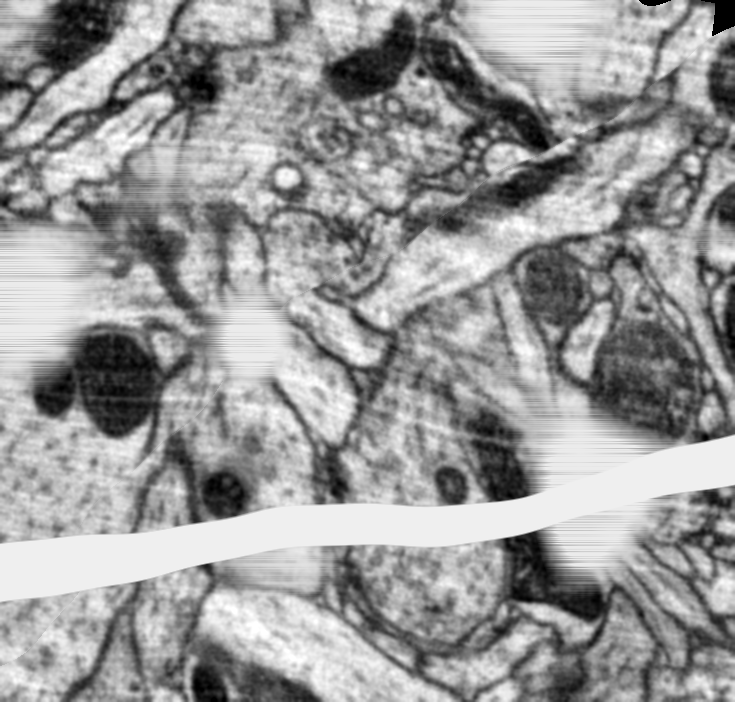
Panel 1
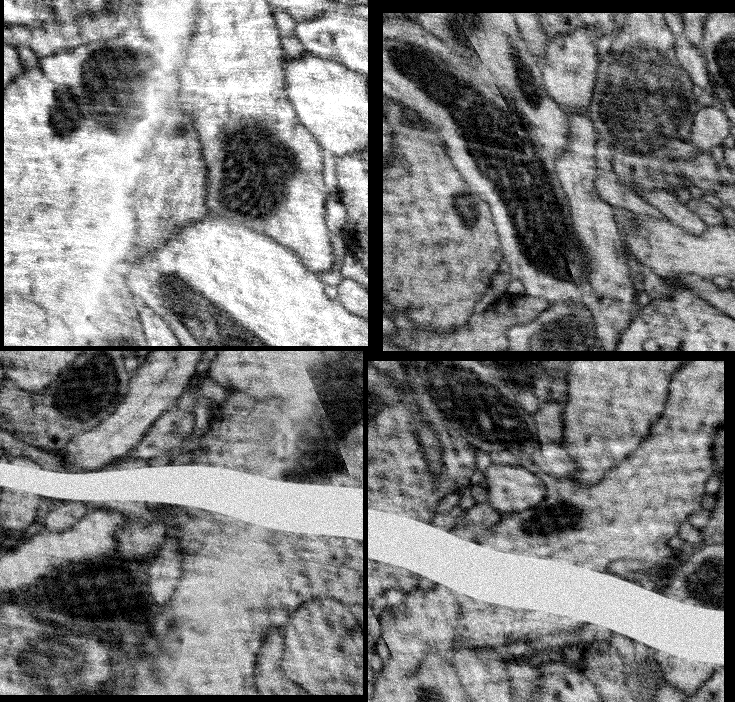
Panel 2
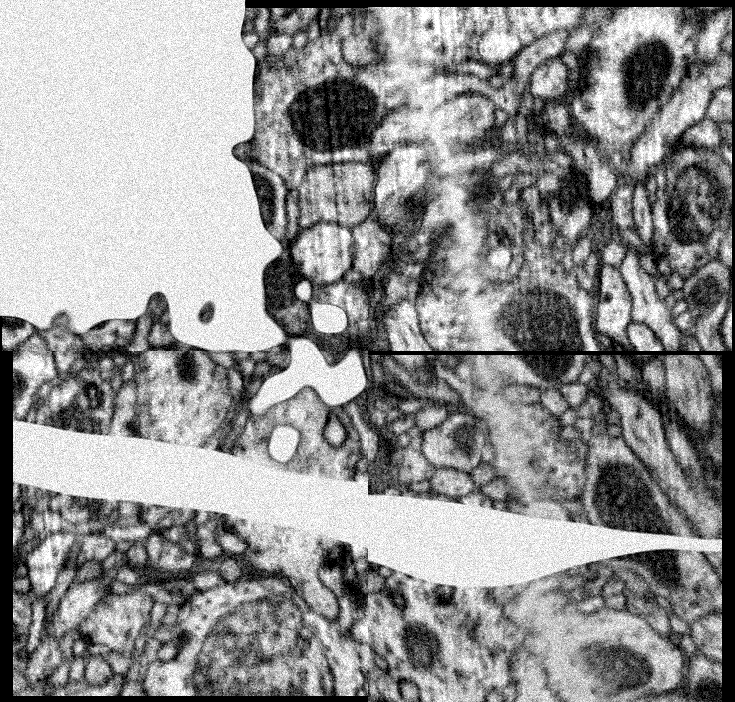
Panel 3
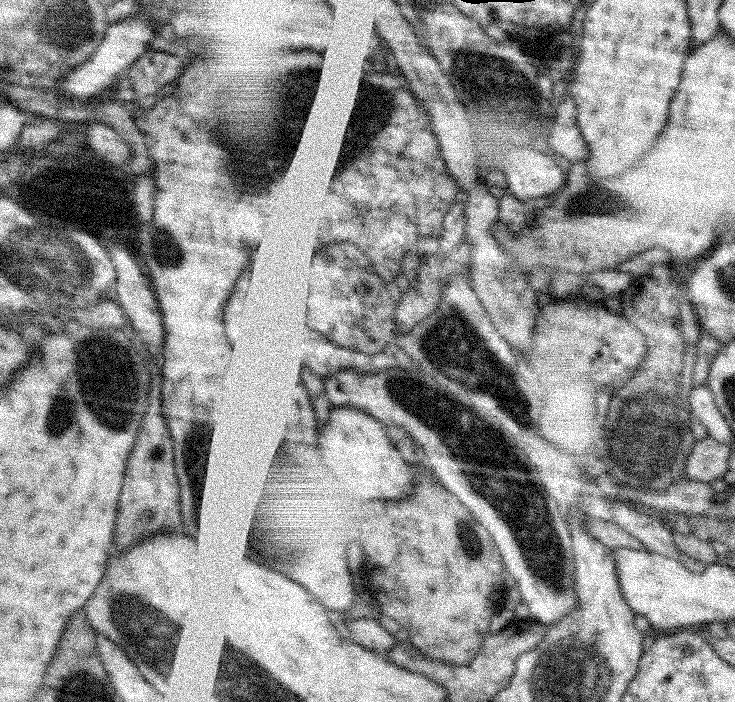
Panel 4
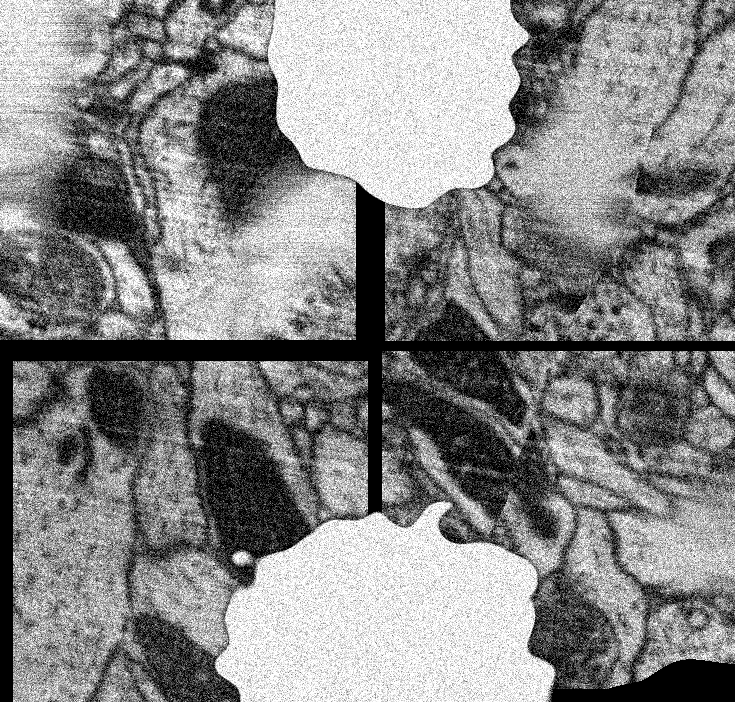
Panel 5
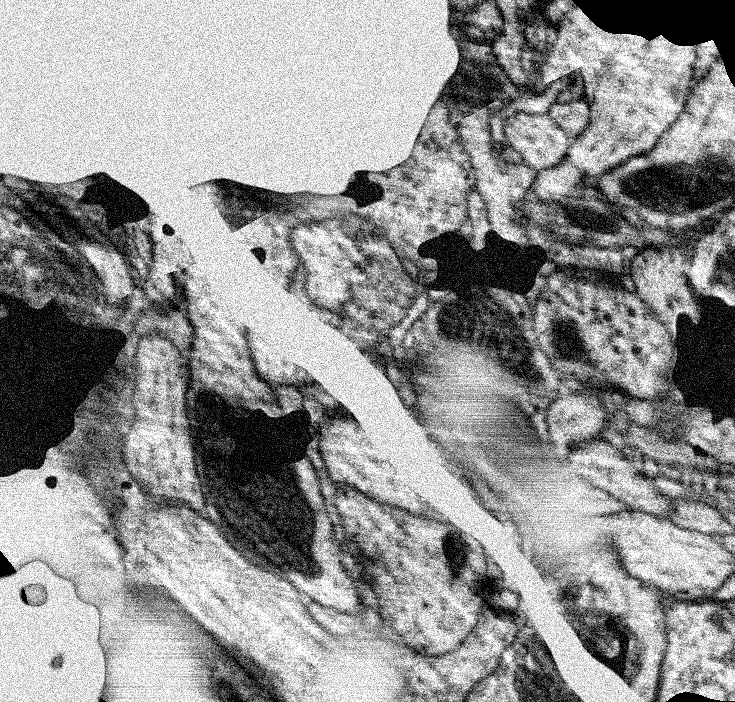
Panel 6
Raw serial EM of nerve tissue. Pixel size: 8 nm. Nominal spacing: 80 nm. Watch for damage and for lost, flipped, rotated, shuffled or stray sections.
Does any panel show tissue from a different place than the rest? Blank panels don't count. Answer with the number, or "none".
3

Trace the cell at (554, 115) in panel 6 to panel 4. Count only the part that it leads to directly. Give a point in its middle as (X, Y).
(567, 139)

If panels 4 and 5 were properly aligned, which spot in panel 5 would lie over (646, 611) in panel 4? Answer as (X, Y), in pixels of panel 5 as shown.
(652, 578)

